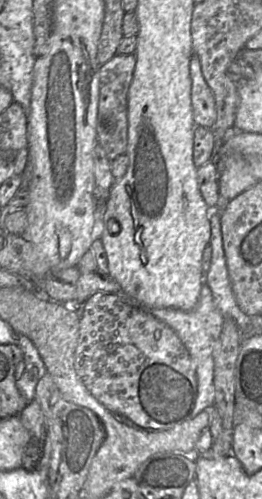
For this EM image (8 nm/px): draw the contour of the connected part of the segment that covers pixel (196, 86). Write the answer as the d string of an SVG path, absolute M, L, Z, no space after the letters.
M194 53L190 59L190 77L191 105L195 125L212 128L217 118L216 102L202 74L200 60Z

